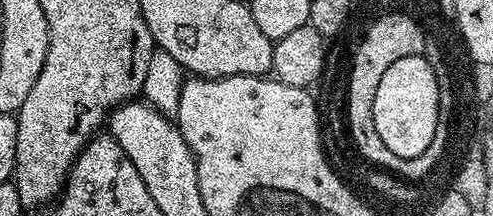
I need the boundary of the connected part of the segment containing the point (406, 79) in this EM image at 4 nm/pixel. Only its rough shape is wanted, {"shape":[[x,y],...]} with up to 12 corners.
{"shape":[[425,54],[400,57],[372,101],[380,141],[420,157],[440,88]]}

